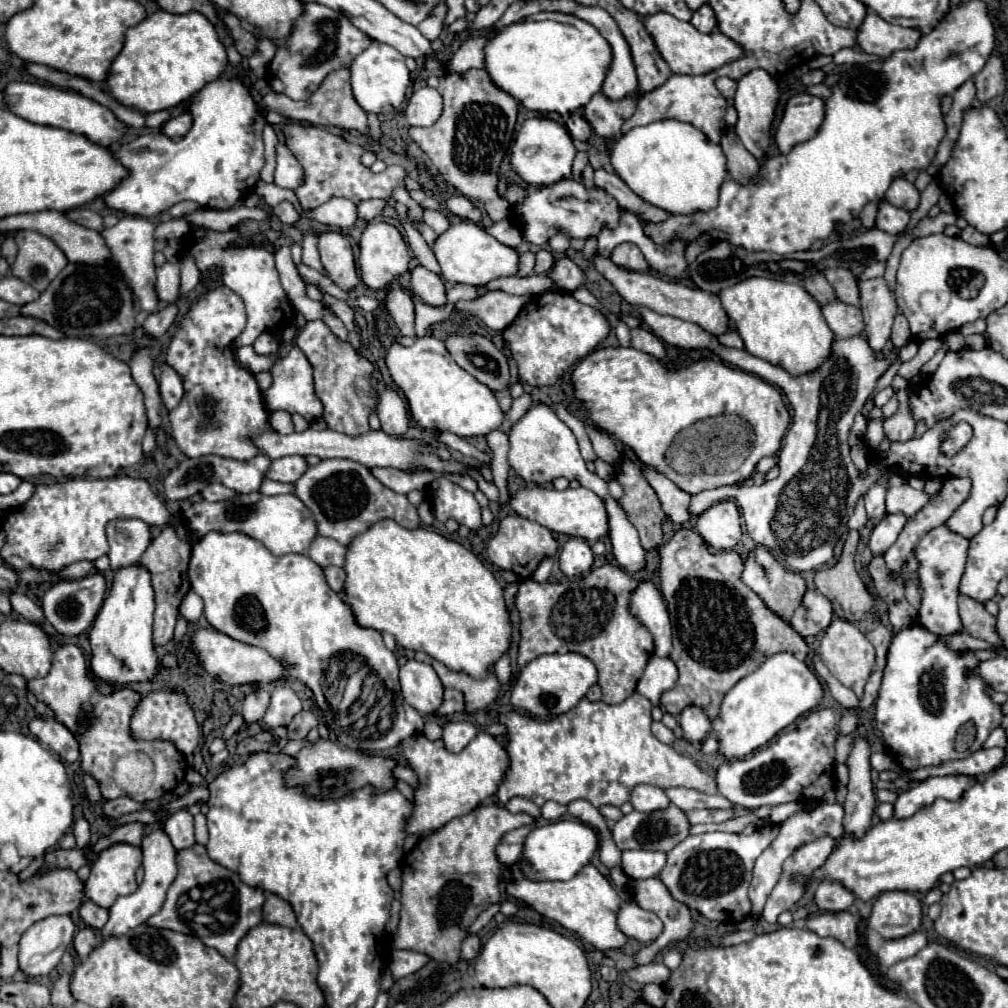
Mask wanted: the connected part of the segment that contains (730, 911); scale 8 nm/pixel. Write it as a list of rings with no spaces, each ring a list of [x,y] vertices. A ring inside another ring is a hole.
[[[762,825],[752,835],[744,833],[704,833],[690,835],[668,853],[668,863],[658,875],[676,901],[688,905],[710,921],[740,923],[750,917],[752,905],[748,885],[754,861],[778,835],[778,825]],[[704,875],[704,877],[702,877]],[[702,877],[702,879],[700,879]]]

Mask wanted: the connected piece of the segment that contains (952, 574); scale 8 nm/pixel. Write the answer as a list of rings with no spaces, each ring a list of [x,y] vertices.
[[[940,525],[926,533],[918,547],[914,549],[914,555],[918,555],[918,577],[920,577],[920,587],[922,587],[922,609],[920,609],[920,623],[930,631],[936,633],[938,637],[950,637],[954,633],[962,631],[962,621],[958,615],[958,583],[964,573],[966,565],[966,551],[968,551],[968,541],[952,531],[946,529],[946,525]]]

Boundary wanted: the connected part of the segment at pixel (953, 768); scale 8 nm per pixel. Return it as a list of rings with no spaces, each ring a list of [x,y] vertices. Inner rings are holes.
[[[992,747],[992,749],[980,749],[972,753],[966,759],[960,761],[948,761],[940,767],[924,767],[914,771],[914,781],[924,781],[928,777],[948,777],[948,775],[970,775],[970,777],[982,777],[1000,767],[1004,759],[1004,749]]]

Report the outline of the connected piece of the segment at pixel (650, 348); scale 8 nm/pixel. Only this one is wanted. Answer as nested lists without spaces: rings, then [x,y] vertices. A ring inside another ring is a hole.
[[[646,327],[634,329],[632,331],[632,339],[634,339],[634,347],[636,349],[640,349],[644,353],[650,353],[650,355],[654,355],[658,359],[668,359],[668,351],[662,345],[662,341],[656,335],[652,335]]]

